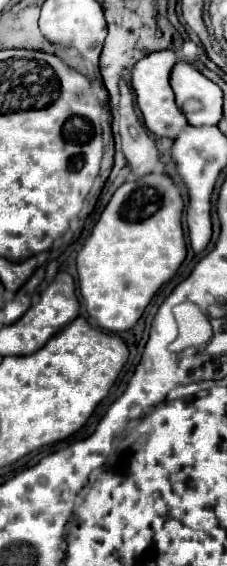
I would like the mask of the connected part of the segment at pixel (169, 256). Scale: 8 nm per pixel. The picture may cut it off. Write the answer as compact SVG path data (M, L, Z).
M146 174L142 178L128 180L128 184L122 184L114 192L112 200L108 202L106 210L102 212L90 238L86 240L84 248L78 252L76 258L80 294L86 300L88 314L102 328L112 332L132 328L142 316L144 308L150 304L156 290L176 274L176 270L186 258L182 212L184 212L182 192L168 174Z

